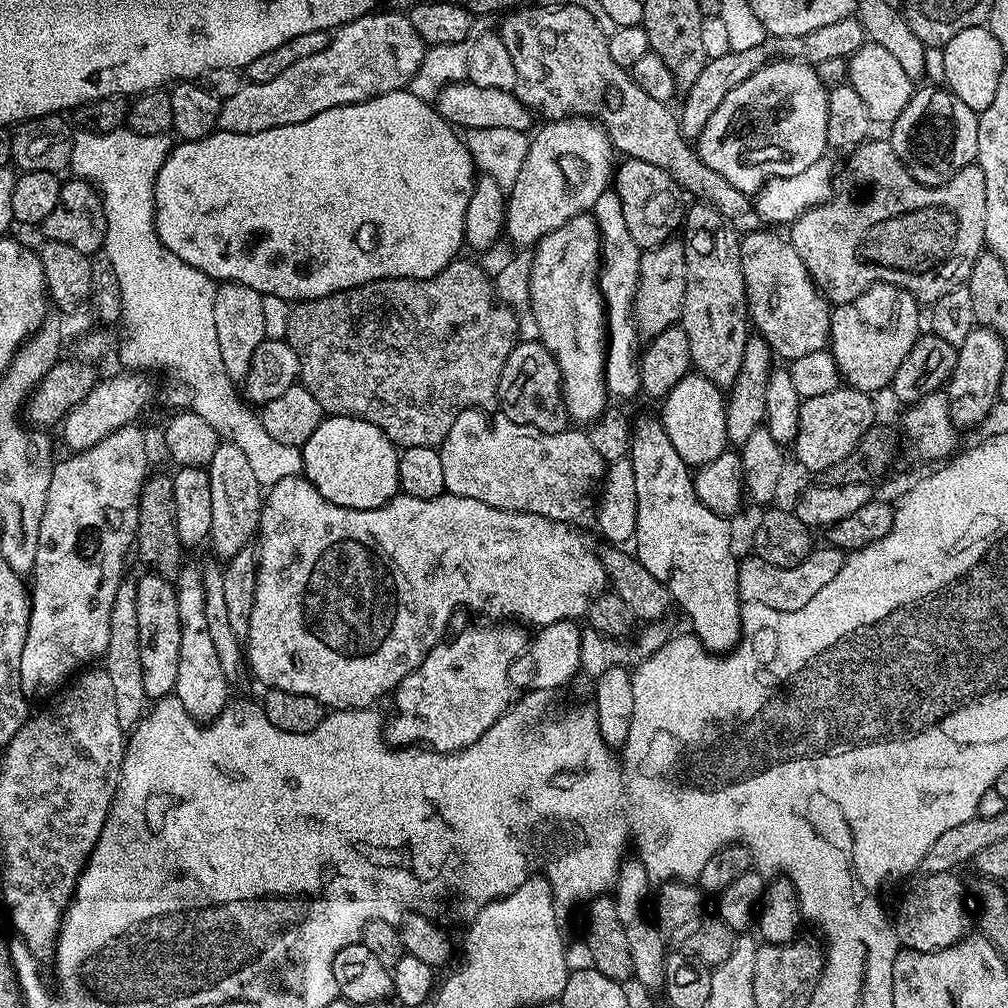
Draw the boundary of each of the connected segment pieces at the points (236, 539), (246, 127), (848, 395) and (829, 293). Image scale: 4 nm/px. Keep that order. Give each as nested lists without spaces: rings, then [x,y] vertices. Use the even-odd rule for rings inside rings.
[[[221,442],[217,445],[206,467],[210,478],[212,503],[210,545],[212,544],[213,550],[217,552],[215,555],[226,562],[234,558],[238,550],[249,547],[257,535],[262,507],[262,485],[258,482],[258,478],[254,478],[254,469],[250,467],[246,454],[242,454],[242,450],[238,450],[236,444]]]
[[[373,10],[335,29],[326,50],[294,62],[290,70],[282,70],[271,82],[245,83],[234,98],[221,103],[217,129],[234,134],[258,134],[262,130],[306,122],[306,118],[314,118],[322,110],[361,104],[387,92],[407,89],[418,66],[422,66],[426,45],[408,15],[395,10],[380,11]]]
[[[847,386],[830,390],[830,394],[818,394],[818,398],[804,400],[800,405],[797,436],[794,441],[796,456],[800,459],[801,466],[809,468],[812,474],[819,474],[822,470],[826,470],[826,466],[846,458],[846,454],[850,454],[850,450],[854,450],[854,446],[858,446],[860,439],[877,423],[876,408],[872,405],[872,400],[873,397],[869,393]]]
[[[869,139],[865,143],[856,145],[855,148],[847,153],[847,156],[848,177],[841,184],[839,181],[834,195],[825,200],[823,204],[805,210],[790,225],[790,231],[792,231],[790,243],[794,246],[794,250],[799,254],[806,266],[808,275],[812,277],[813,282],[818,285],[825,297],[833,305],[849,304],[854,298],[858,298],[858,294],[865,292],[872,284],[893,284],[899,288],[905,288],[921,305],[931,306],[936,303],[938,298],[942,298],[942,294],[961,287],[967,281],[974,262],[986,248],[986,241],[984,239],[984,231],[986,230],[986,178],[982,174],[979,164],[975,162],[967,164],[962,171],[955,172],[943,184],[931,188],[925,184],[919,184],[911,176],[908,169],[905,168],[904,163],[898,158],[898,154],[894,154],[891,143],[887,139]]]

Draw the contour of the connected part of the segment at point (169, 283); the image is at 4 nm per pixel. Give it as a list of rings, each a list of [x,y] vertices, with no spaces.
[[[127,127],[110,134],[77,131],[72,137],[70,172],[75,179],[88,181],[103,199],[104,217],[108,228],[104,232],[102,250],[110,258],[114,274],[118,274],[122,311],[128,308],[128,312],[200,312],[200,316],[204,316],[204,278],[207,275],[202,274],[202,270],[194,270],[194,266],[182,262],[178,254],[166,250],[156,233],[154,182],[170,151],[168,139],[167,135],[136,134]]]

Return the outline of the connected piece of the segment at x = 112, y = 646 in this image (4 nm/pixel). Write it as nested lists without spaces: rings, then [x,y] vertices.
[[[126,578],[114,594],[114,606],[110,618],[110,642],[102,657],[102,667],[110,674],[114,685],[114,706],[118,710],[118,726],[131,730],[144,719],[150,701],[142,686],[142,658],[138,651],[138,602],[136,580]]]

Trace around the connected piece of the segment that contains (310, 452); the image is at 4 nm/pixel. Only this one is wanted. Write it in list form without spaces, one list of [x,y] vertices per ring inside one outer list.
[[[329,415],[304,443],[303,476],[330,502],[343,508],[380,508],[400,492],[400,452],[378,426],[353,416]]]

